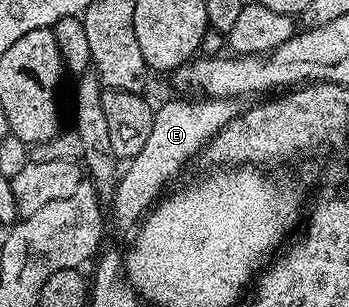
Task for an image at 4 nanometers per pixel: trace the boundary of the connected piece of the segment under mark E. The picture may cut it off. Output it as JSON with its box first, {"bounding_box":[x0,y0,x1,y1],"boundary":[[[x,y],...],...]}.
{"bounding_box":[112,98,244,227],"boundary":[[[177,98],[170,100],[153,111],[150,135],[146,140],[145,147],[138,152],[137,156],[129,159],[127,170],[121,173],[112,195],[112,218],[120,226],[135,227],[143,219],[146,211],[161,195],[160,191],[182,168],[182,166],[194,155],[199,155],[201,150],[207,146],[209,140],[224,128],[226,124],[243,113],[244,106],[239,99],[235,98],[200,98],[192,101],[188,98]]]}

